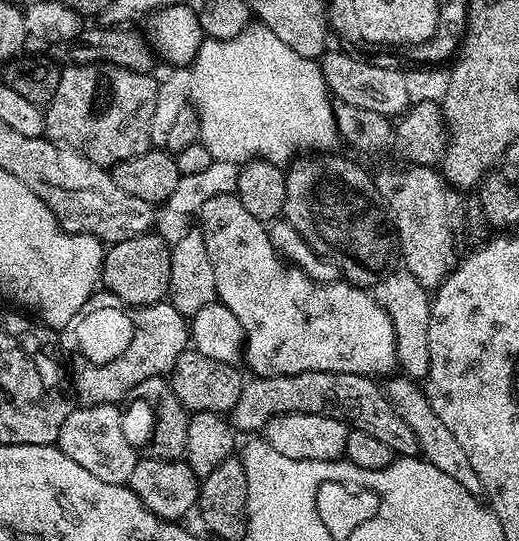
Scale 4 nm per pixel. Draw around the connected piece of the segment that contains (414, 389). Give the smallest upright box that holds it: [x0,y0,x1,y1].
[385,374,483,497]

